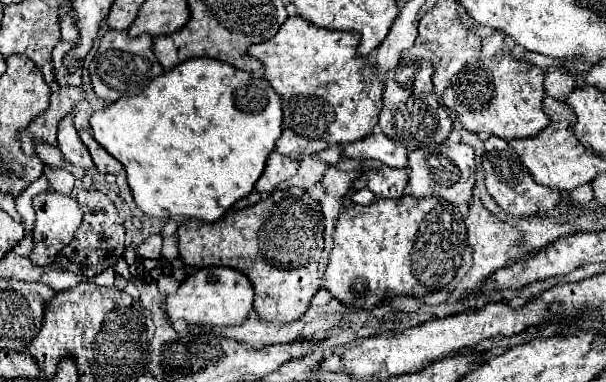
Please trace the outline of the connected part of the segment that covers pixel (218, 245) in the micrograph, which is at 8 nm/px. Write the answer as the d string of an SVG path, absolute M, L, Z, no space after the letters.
M290 187L280 189L280 197L268 197L252 207L246 207L236 213L226 213L216 223L206 223L198 219L188 219L178 227L178 247L180 257L186 267L210 267L224 265L242 271L254 283L254 311L262 321L268 323L290 323L300 319L308 307L316 291L320 289L320 271L318 261L324 249L324 217L320 211L320 203L304 189Z

